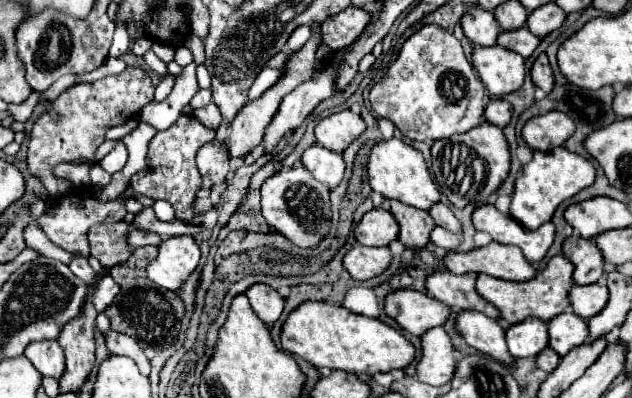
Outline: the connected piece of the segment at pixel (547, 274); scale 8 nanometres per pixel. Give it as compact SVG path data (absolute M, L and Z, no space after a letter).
M557 255L557 257L551 257L547 267L541 273L537 273L537 277L533 277L531 281L525 281L525 283L493 279L491 275L481 273L477 277L477 291L481 293L483 299L493 303L501 311L501 317L507 319L511 325L521 323L527 317L539 317L543 321L551 321L555 315L563 313L571 305L569 289L573 285L573 269L575 267L569 259L565 259L563 255Z

